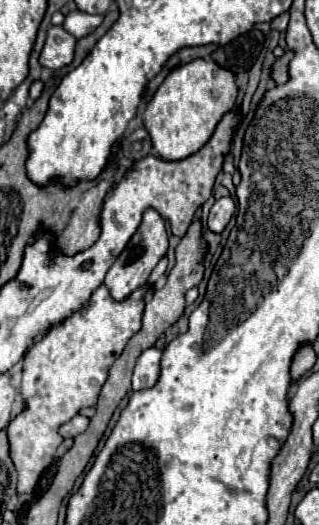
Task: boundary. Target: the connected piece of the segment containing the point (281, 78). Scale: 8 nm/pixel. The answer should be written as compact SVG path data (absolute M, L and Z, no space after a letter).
M285 51L285 55L281 59L277 59L275 63L275 71L273 71L273 79L275 83L283 85L289 81L289 63L293 59L293 51Z

